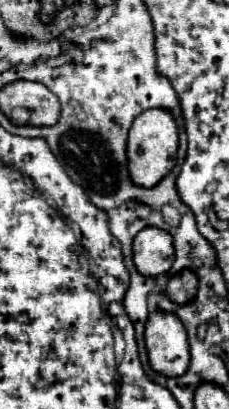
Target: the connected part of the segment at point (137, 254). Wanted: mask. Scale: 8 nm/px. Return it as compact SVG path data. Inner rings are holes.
M146 226L134 238L134 262L140 274L156 278L166 274L174 262L172 236L156 226Z

